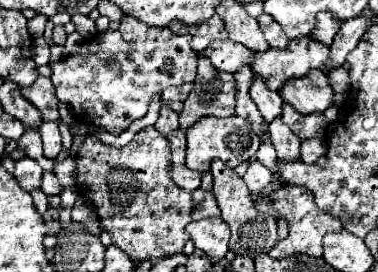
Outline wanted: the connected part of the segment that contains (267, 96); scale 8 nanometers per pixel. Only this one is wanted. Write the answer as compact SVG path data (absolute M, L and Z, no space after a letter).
M254 78L254 84L250 88L250 96L256 102L258 110L262 112L266 122L272 122L272 118L282 116L282 100L278 92L272 92L264 86L262 78Z

